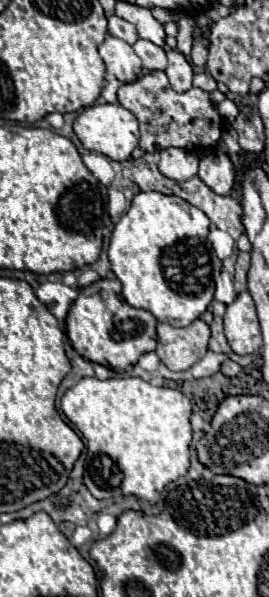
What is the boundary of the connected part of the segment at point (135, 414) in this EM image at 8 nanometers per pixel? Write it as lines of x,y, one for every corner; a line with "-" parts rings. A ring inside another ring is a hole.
84,377
74,387
70,387
60,399
60,407
68,421
84,435
90,455
108,455
118,469
122,471
120,491
124,495
136,495
148,503
156,503
160,493
170,481
186,475
190,465
190,413
192,405
186,395
178,389
170,387
154,387
140,377
124,377
124,379
106,379
100,381
96,377

